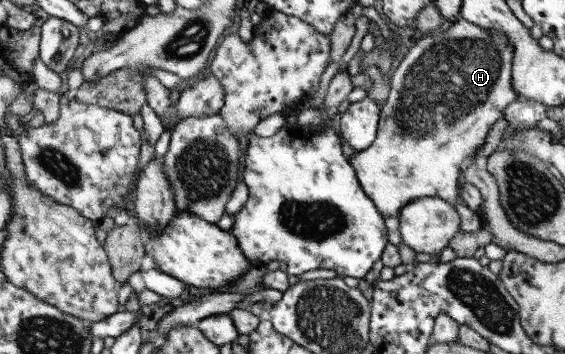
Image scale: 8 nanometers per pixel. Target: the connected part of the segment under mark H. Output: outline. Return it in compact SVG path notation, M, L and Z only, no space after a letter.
M456 17L446 30L433 32L425 40L421 38L419 40L408 40L408 46L406 48L405 56L401 59L396 71L390 77L388 97L383 101L383 105L381 105L378 114L379 118L375 139L363 150L352 151L346 149L346 157L348 158L349 165L353 167L352 169L354 170L357 184L363 190L363 193L373 201L373 205L375 205L377 211L381 213L383 218L397 216L399 209L407 205L409 201L421 197L439 197L443 201L453 205L453 208L457 211L457 216L459 216L459 229L461 231L471 232L478 230L481 228L478 213L471 211L466 205L458 202L457 193L461 185L461 169L464 166L464 162L472 156L479 148L479 145L484 143L483 139L485 139L487 132L497 119L502 118L502 113L508 108L509 103L518 100L519 95L513 91L513 86L510 85L510 66L513 55L512 46L507 42L507 39L501 31L497 31L497 29L481 29L481 27L477 27L477 25L473 25L473 23L469 23L469 21L465 21L461 17Z

